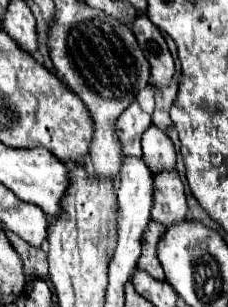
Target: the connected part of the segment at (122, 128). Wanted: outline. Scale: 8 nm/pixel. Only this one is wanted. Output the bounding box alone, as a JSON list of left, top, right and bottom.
[116,101,152,157]

